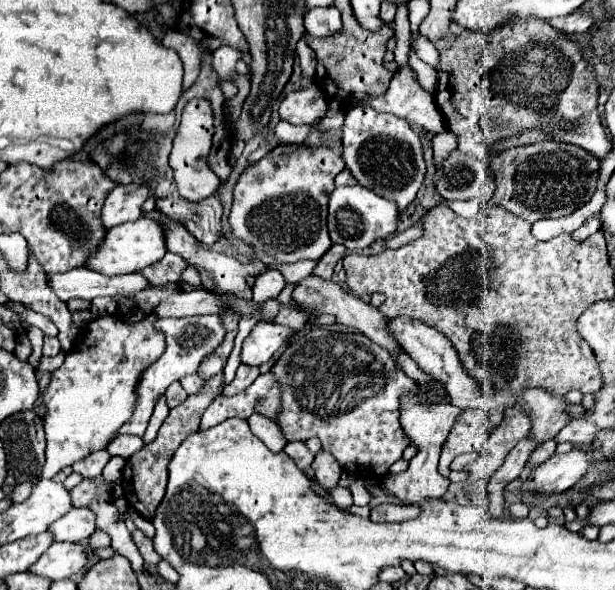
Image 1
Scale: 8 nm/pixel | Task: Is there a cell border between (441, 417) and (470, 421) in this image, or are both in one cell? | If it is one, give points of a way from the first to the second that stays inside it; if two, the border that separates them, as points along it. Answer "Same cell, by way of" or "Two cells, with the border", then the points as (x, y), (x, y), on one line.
Two cells, with the border (448, 478), (442, 477), (438, 471), (439, 458), (443, 444), (446, 442), (452, 427), (461, 417), (463, 410)

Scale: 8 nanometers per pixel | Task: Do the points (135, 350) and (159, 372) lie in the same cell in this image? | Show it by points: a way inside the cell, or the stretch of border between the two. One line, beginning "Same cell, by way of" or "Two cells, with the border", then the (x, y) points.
Two cells, with the border (137, 389), (142, 373), (154, 361), (157, 361), (158, 357), (162, 356), (165, 349), (165, 340)

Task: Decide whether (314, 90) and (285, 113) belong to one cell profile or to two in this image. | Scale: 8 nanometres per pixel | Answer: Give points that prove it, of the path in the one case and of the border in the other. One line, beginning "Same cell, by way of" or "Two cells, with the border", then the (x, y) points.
Same cell, by way of (290, 112)

